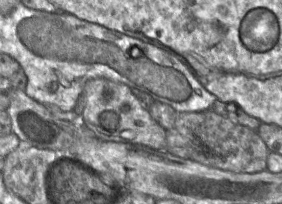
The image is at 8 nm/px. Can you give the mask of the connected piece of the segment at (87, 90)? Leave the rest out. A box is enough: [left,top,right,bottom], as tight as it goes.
[81,78,167,151]

